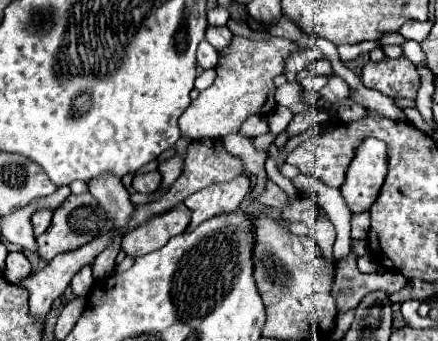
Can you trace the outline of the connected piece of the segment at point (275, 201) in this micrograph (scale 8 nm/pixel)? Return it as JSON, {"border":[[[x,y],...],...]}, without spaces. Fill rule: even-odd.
{"border":[[[267,180],[267,190],[265,190],[265,194],[259,198],[259,202],[261,202],[261,204],[267,204],[267,206],[273,206],[273,208],[277,208],[277,210],[283,210],[289,200],[287,200],[285,192],[283,192],[277,184],[273,184],[271,180]]]}

